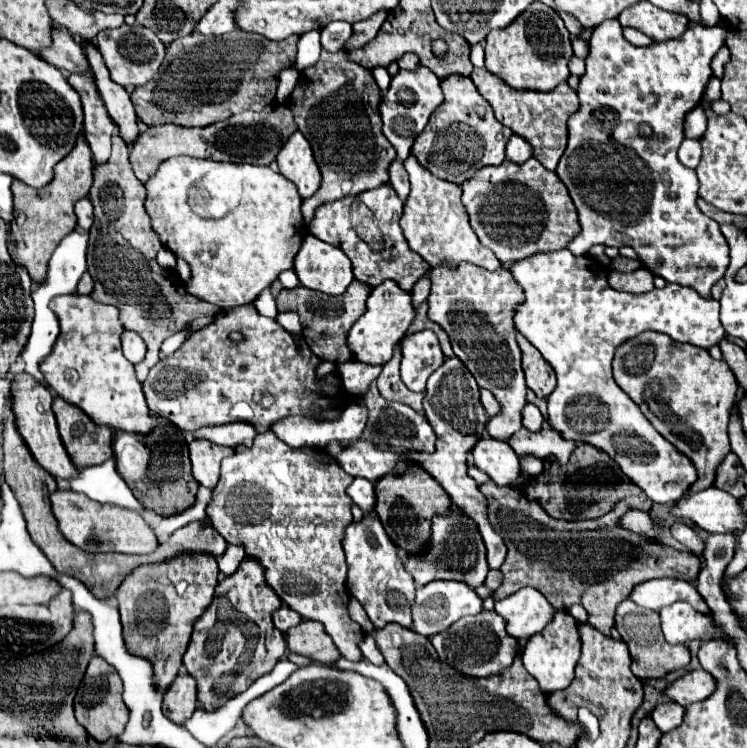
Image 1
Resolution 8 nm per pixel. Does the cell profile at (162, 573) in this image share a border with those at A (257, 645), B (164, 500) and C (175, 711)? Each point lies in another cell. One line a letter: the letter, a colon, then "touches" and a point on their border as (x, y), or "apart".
A: touches (197, 619)
B: apart
C: touches (171, 683)

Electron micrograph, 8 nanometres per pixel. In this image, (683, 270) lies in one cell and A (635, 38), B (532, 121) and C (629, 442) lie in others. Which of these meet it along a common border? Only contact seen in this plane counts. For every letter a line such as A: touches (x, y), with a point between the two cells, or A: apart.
A: touches (631, 42)
B: touches (567, 130)
C: touches (689, 288)

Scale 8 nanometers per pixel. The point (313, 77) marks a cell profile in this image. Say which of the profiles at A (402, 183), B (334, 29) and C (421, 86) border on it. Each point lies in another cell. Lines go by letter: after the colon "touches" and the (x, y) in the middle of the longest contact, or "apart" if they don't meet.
A: touches (389, 167)
B: touches (331, 51)
C: touches (381, 128)

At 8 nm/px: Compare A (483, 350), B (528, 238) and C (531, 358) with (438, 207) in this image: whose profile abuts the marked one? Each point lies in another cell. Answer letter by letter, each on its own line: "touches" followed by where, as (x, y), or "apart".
A: touches (467, 262)
B: touches (473, 229)
C: apart

